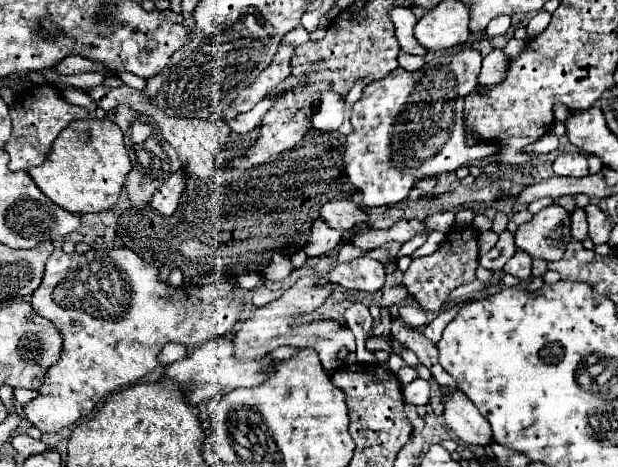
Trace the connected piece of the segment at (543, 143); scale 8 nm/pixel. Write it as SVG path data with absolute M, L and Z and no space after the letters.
M548 134L540 138L536 144L532 144L532 152L536 154L548 154L548 152L554 152L556 148L558 148L558 138L554 134Z

